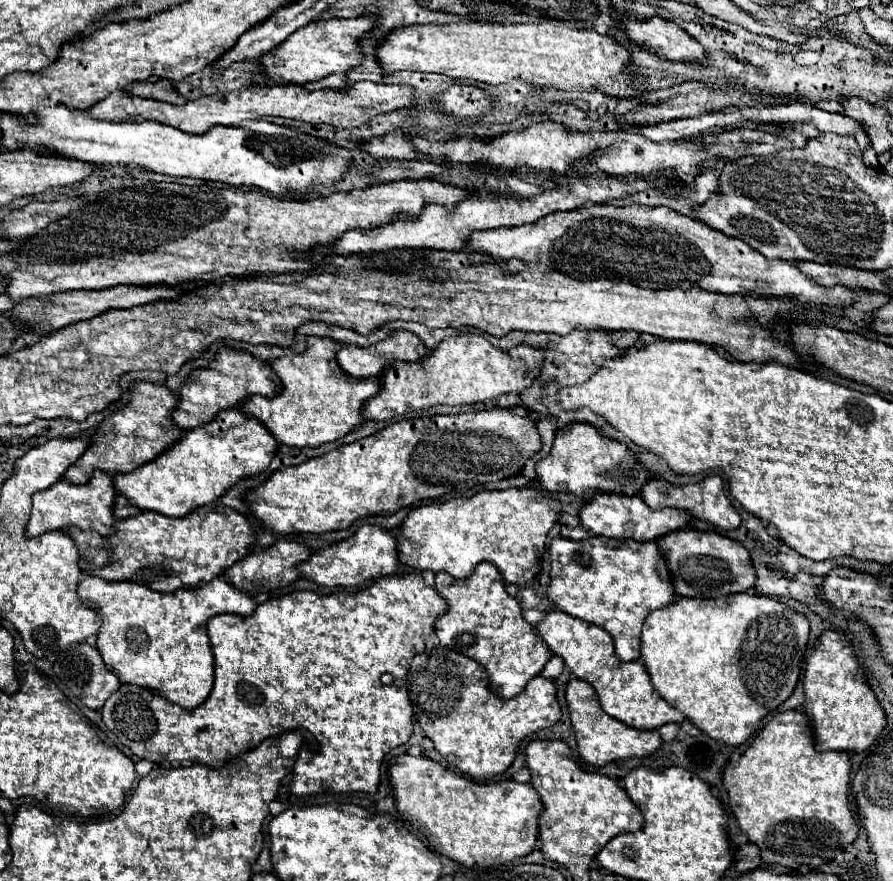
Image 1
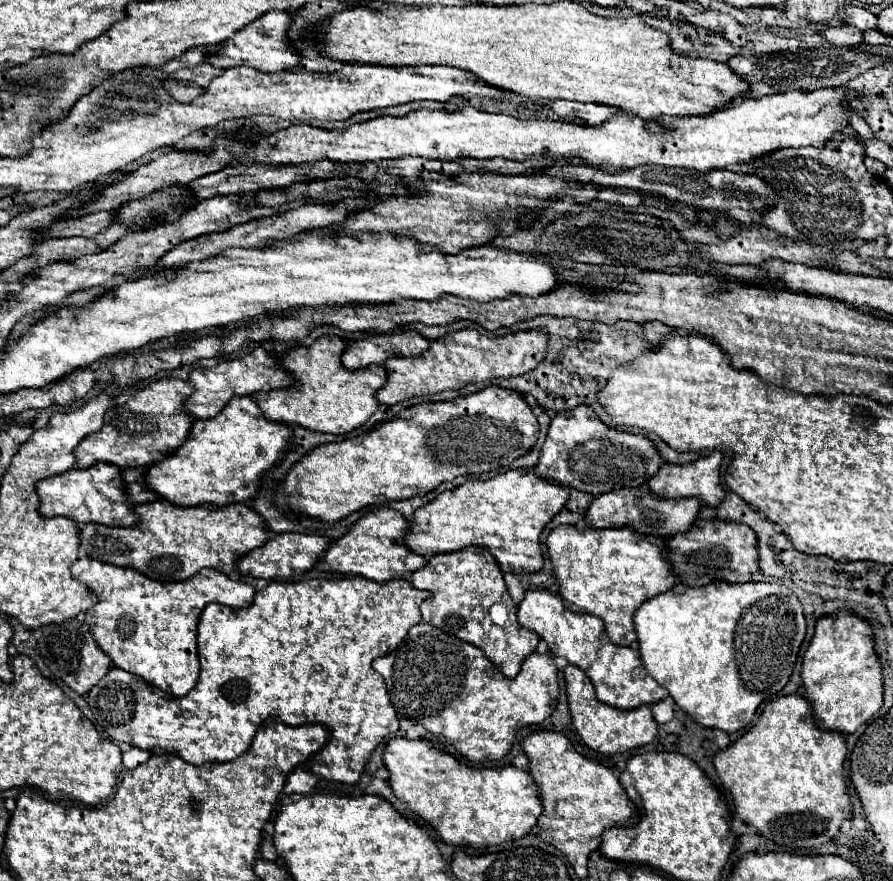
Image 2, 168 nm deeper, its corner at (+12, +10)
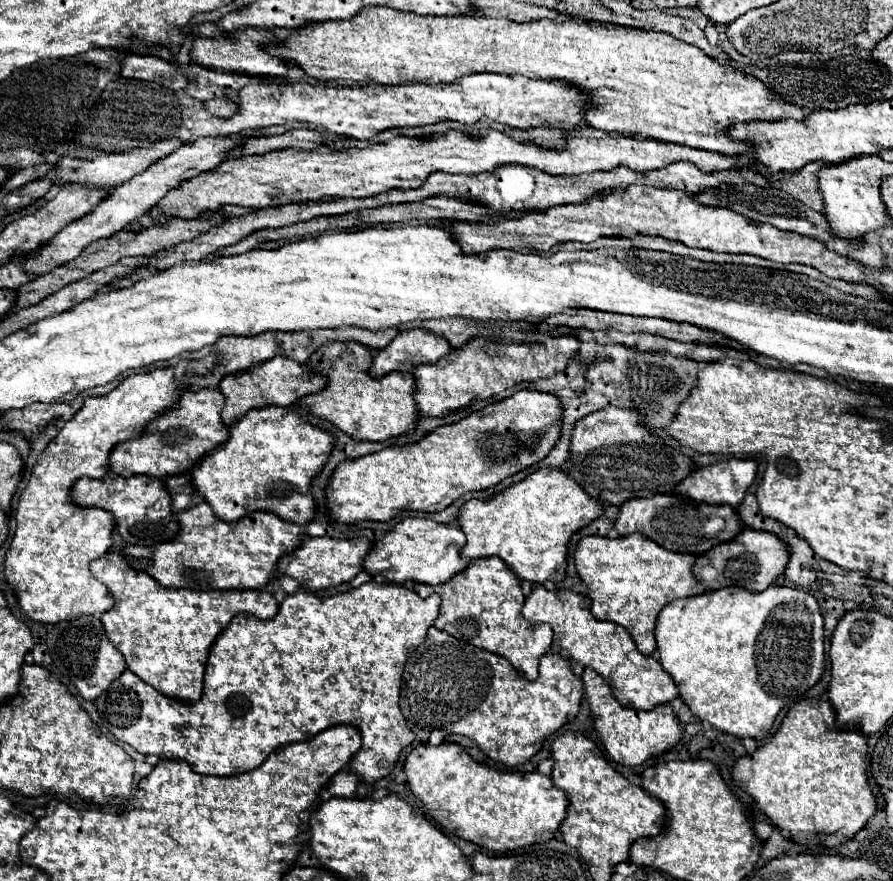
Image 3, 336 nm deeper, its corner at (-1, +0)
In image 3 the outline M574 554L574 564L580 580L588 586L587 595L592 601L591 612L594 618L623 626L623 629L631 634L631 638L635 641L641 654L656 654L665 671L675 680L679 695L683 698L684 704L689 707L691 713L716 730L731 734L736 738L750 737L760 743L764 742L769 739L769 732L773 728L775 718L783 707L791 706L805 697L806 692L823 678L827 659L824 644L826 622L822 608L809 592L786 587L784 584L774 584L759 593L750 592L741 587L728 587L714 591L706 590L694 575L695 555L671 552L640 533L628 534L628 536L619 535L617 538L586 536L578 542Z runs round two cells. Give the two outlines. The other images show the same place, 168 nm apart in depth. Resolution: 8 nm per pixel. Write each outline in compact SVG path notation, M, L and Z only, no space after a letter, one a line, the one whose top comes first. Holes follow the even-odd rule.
M640 533L619 535L617 538L586 536L578 542L574 554L574 564L580 580L588 586L587 595L592 601L591 612L594 618L623 626L623 629L631 634L641 654L657 654L654 631L663 607L677 599L690 598L706 592L694 575L695 555L671 552Z
M774 584L767 587L763 592L750 592L741 587L728 587L719 590L706 590L704 594L691 596L690 598L677 599L659 613L655 625L657 657L665 671L671 675L684 704L689 707L691 713L700 721L708 723L712 728L731 734L736 738L754 738L756 741L764 742L769 739L769 732L773 728L775 718L784 706L791 706L796 701L805 697L806 692L813 688L823 678L826 668L825 656L825 628L826 622L822 608L817 600L809 592L804 592L793 587L786 587L784 584Z

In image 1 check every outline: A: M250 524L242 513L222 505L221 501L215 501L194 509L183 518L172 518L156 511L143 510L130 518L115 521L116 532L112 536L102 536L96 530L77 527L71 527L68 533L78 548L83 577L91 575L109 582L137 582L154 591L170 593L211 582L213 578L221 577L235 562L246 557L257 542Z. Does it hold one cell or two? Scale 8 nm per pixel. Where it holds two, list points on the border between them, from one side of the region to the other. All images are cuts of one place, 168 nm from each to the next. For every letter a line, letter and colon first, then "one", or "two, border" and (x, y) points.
A: one

